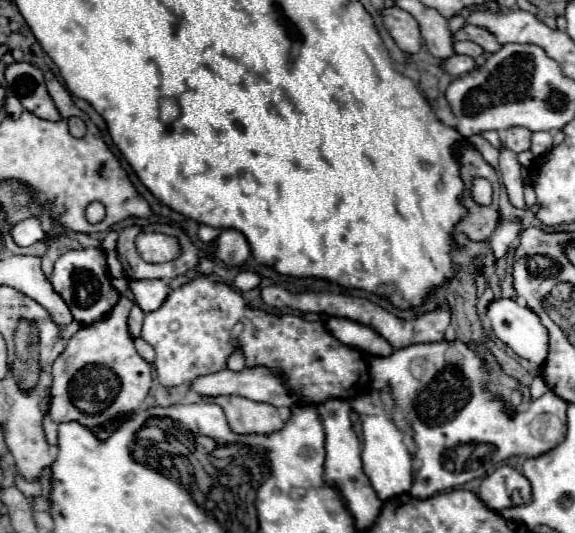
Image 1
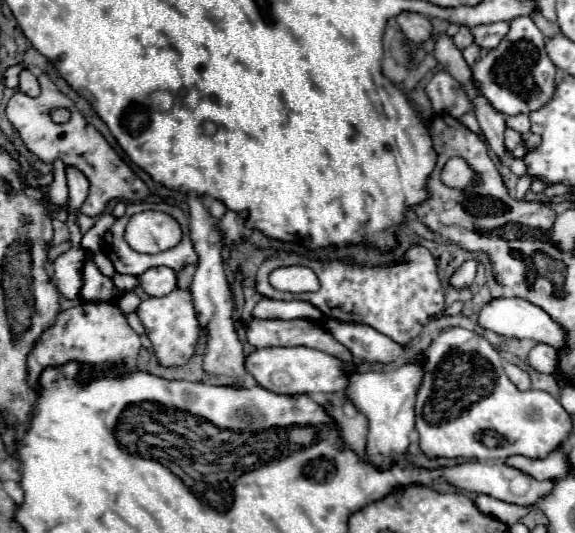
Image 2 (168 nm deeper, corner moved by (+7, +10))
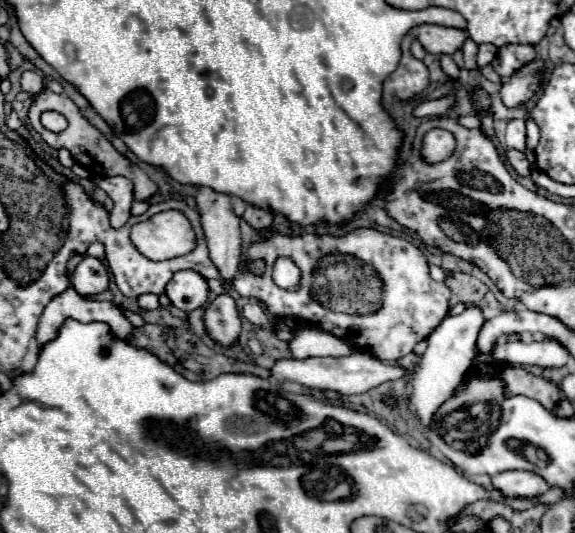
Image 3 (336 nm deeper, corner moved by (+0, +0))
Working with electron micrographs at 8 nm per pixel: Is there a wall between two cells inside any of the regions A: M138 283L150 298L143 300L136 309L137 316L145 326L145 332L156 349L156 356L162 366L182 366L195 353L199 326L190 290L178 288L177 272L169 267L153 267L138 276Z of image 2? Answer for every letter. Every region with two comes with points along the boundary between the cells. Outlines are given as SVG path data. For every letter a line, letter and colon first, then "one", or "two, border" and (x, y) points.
A: two, border (177, 288), (163, 296), (150, 297)

